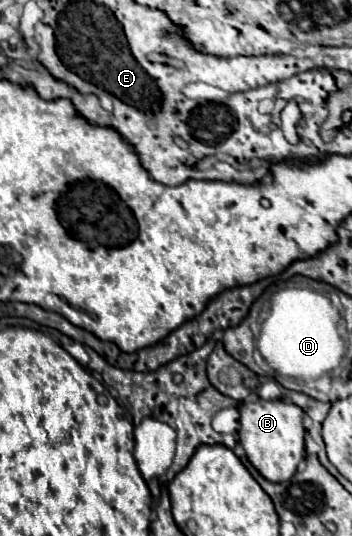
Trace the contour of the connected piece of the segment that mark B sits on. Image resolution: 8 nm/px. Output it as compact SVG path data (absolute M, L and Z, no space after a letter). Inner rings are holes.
M252 400L240 404L238 440L250 464L270 482L286 482L304 458L304 412L296 404L284 400Z

